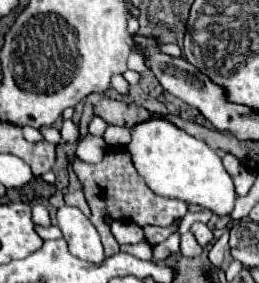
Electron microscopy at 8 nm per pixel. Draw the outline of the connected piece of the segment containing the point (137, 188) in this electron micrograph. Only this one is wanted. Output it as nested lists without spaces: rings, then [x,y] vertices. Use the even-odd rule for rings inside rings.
[[[110,148],[106,152],[104,160],[98,162],[98,164],[86,164],[82,160],[74,160],[72,168],[74,168],[76,176],[80,178],[80,182],[84,186],[84,196],[86,196],[88,206],[92,210],[90,222],[96,226],[96,230],[98,230],[98,234],[102,238],[106,256],[116,254],[120,248],[118,248],[118,242],[114,240],[114,236],[110,232],[110,226],[102,220],[104,214],[110,214],[114,220],[128,218],[128,220],[136,222],[138,226],[146,226],[146,224],[168,226],[176,218],[182,218],[188,212],[188,204],[186,202],[174,200],[174,198],[164,198],[164,196],[154,194],[146,186],[146,182],[140,178],[140,174],[136,172],[136,168],[132,166],[130,154],[124,148]]]

